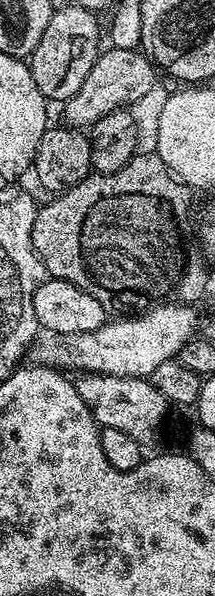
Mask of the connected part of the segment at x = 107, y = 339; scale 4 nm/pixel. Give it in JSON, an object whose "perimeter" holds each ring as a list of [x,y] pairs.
{"perimeter":[[[172,301],[150,309],[153,310],[133,320],[107,321],[91,332],[57,332],[40,328],[27,349],[28,360],[58,371],[77,369],[76,372],[91,375],[150,378],[158,365],[180,354],[183,343],[194,336],[197,325],[197,315],[190,304]]]}

